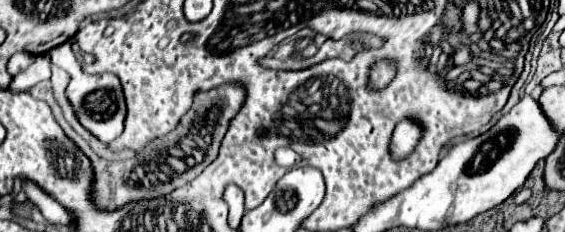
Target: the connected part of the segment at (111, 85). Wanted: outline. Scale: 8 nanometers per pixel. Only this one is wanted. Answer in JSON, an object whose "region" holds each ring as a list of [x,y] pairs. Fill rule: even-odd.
{"region":[[[69,42],[53,48],[51,52],[51,62],[59,68],[63,68],[65,72],[71,74],[71,82],[67,86],[67,96],[75,108],[75,114],[79,118],[79,122],[91,130],[101,142],[111,142],[115,140],[121,132],[123,132],[123,122],[127,116],[127,106],[125,106],[125,96],[123,96],[123,88],[121,82],[115,74],[87,74],[83,72],[83,68],[79,66]]]}

